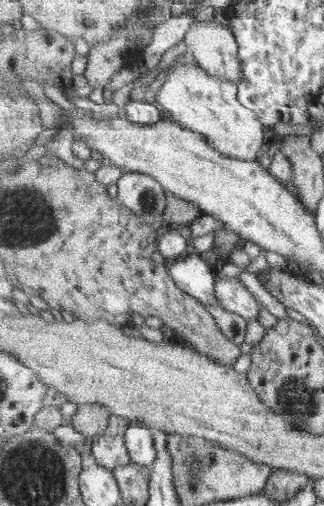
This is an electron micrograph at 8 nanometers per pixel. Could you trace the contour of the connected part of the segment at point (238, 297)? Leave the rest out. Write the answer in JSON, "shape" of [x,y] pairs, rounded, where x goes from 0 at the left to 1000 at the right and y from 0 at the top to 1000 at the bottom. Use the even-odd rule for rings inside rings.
{"shape":[[[731,545],[670,549],[664,581],[691,611],[762,632],[793,632],[806,603],[787,593],[787,585],[731,551]]]}

